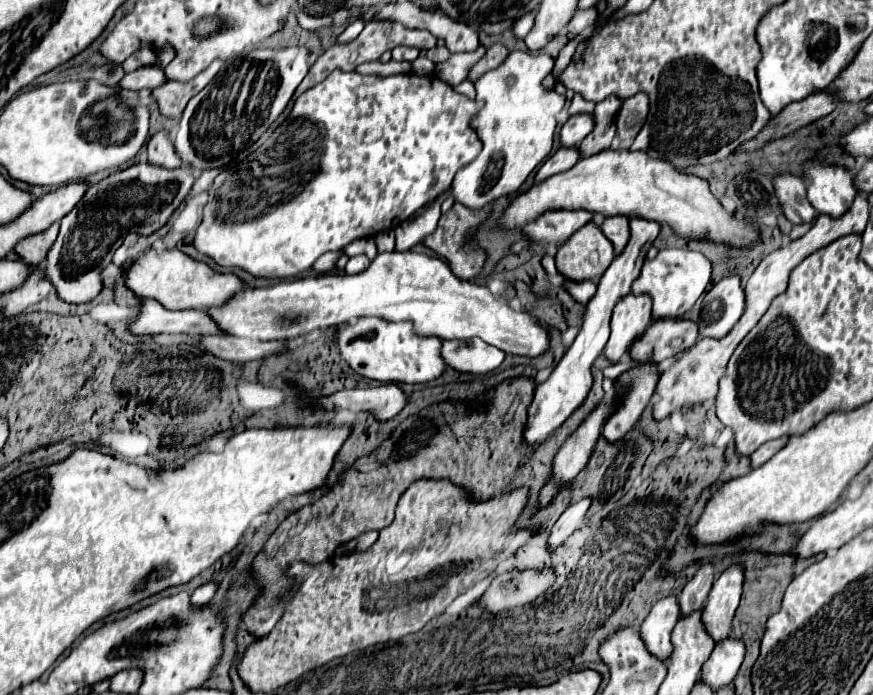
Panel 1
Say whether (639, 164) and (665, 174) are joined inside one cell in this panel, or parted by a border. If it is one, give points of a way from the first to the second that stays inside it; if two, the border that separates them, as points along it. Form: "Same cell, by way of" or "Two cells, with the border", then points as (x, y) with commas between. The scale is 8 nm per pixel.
Same cell, by way of (643, 170), (651, 164)

